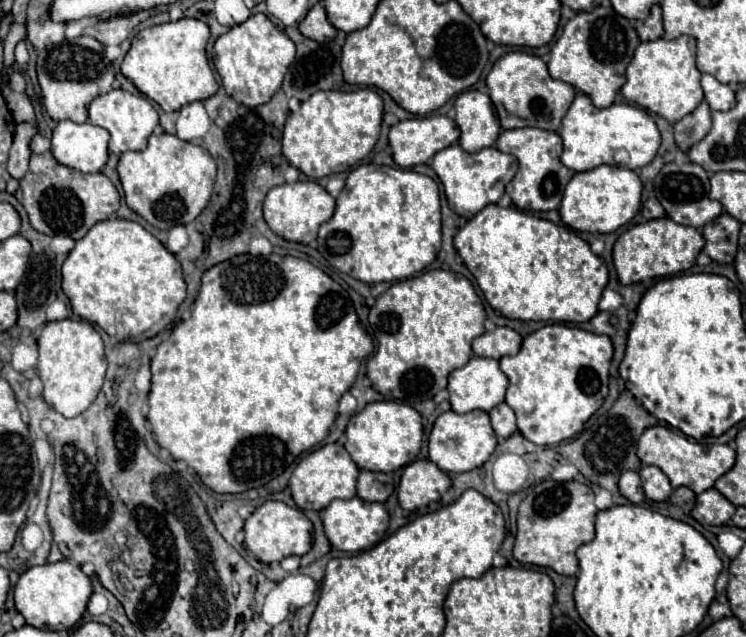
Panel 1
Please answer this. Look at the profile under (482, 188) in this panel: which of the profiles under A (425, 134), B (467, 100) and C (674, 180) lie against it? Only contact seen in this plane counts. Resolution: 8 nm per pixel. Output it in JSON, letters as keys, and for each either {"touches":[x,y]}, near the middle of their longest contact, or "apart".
{"A":{"touches":[441,150]},"B":{"touches":[473,152]},"C":"apart"}

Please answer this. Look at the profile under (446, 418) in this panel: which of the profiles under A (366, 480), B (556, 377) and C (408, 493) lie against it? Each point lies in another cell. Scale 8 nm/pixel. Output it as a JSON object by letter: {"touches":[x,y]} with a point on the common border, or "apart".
{"A":"apart","B":"apart","C":{"touches":[438,466]}}

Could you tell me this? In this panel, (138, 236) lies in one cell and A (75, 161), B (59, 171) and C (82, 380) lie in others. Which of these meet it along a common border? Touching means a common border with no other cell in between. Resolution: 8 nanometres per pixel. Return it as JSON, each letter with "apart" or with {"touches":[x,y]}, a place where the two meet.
{"A":"apart","B":{"touches":[93,225]},"C":{"touches":[84,320]}}

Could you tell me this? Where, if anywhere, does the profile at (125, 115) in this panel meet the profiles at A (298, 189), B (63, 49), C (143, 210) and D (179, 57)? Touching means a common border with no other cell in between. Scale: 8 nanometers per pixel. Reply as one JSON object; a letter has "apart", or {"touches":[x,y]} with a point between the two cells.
{"A":"apart","B":{"touches":[92,102]},"C":{"touches":[139,150]},"D":{"touches":[148,99]}}

